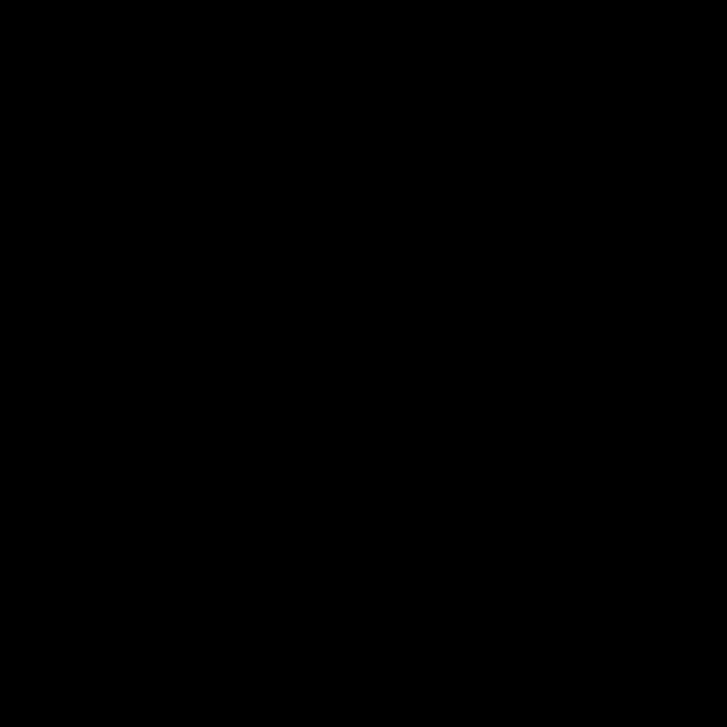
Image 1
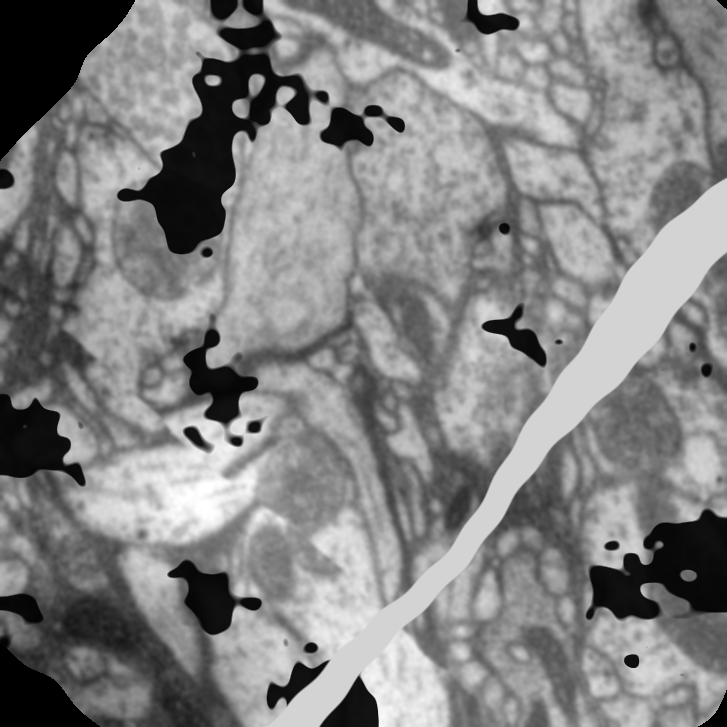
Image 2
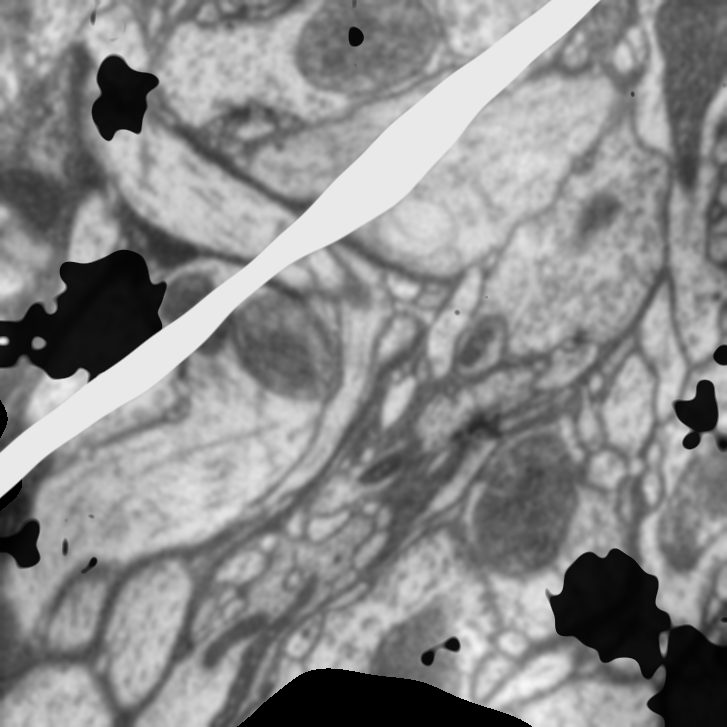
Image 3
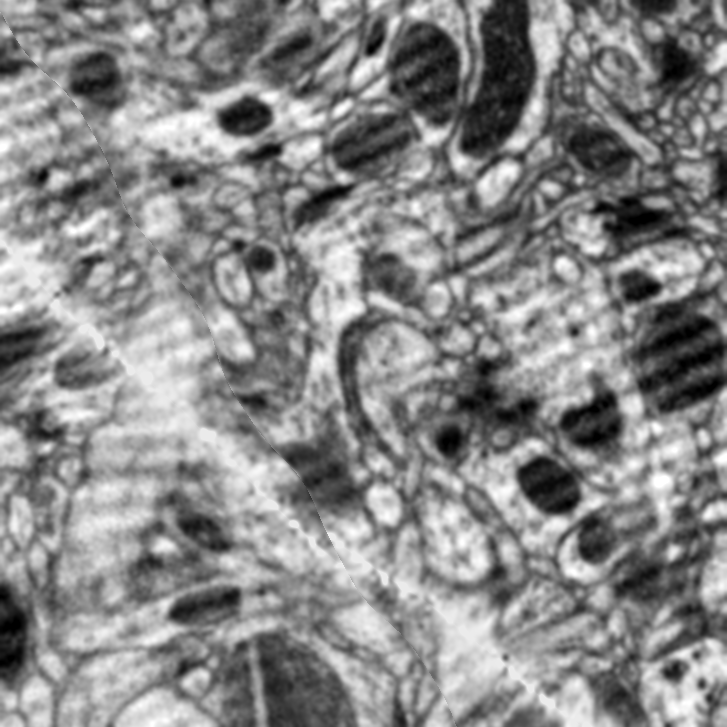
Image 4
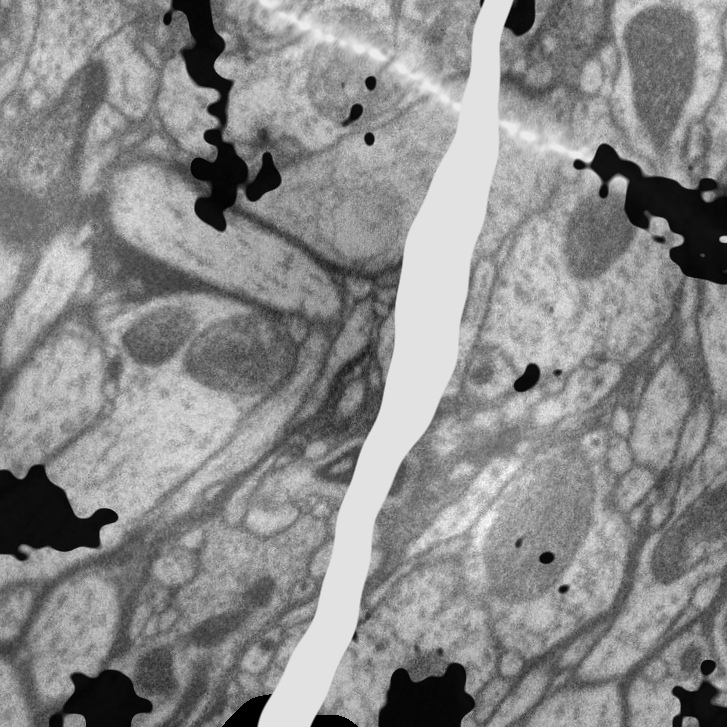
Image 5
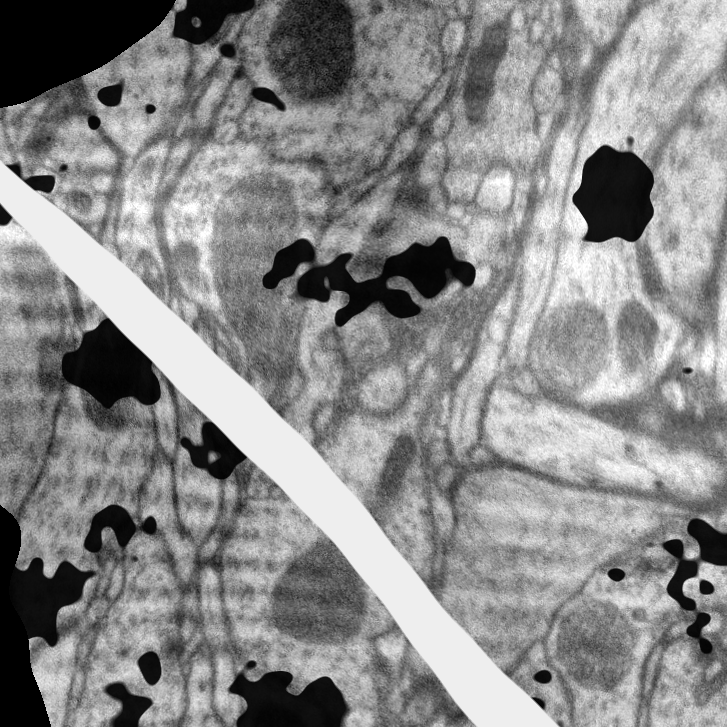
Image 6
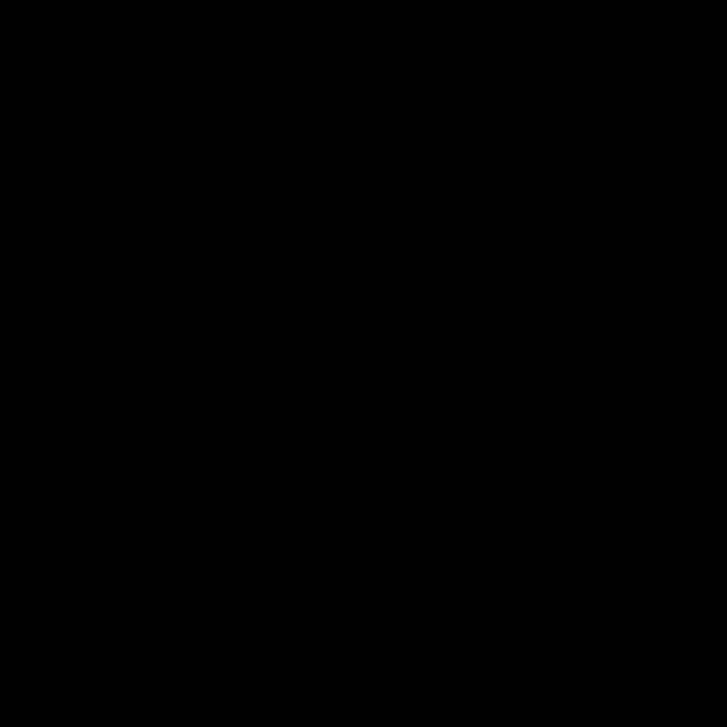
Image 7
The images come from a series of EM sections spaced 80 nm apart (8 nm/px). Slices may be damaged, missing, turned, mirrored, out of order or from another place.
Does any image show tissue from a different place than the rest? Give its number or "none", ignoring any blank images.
4

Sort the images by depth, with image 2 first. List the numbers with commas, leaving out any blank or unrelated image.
2, 3, 5, 6

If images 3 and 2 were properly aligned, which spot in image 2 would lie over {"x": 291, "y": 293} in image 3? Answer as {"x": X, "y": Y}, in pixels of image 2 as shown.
{"x": 276, "y": 446}

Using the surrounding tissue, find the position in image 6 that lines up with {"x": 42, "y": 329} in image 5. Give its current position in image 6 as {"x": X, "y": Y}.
{"x": 725, "y": 295}

